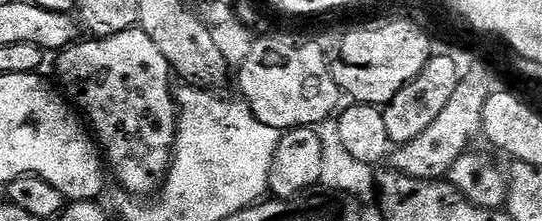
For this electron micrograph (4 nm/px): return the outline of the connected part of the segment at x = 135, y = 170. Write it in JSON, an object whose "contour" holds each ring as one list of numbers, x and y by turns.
{"contour":[[140,26,128,27,123,33,86,40,86,43,78,41,71,44,56,56,56,82,66,100,88,120,91,127,93,122,96,142,107,160,112,178,114,175,121,182,120,190,134,197,152,196,165,181,177,140,177,101,175,87,169,84,171,68,167,57,163,57,155,41,151,41]]}

